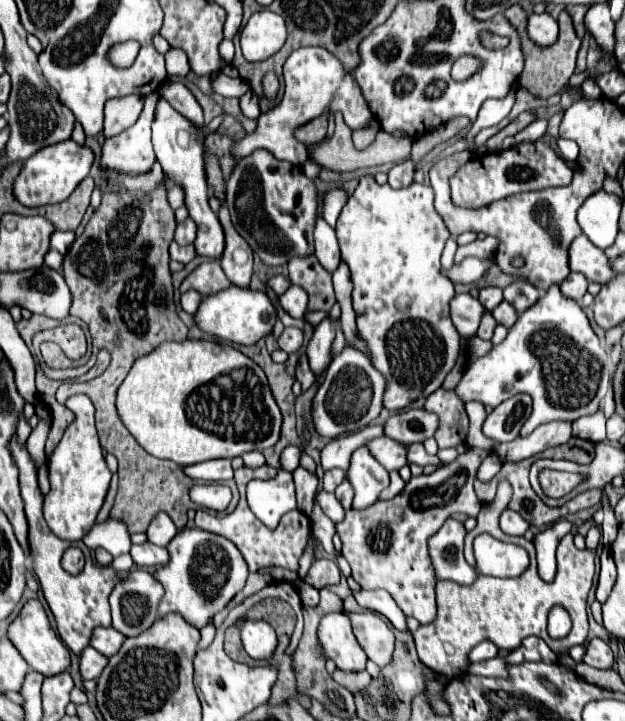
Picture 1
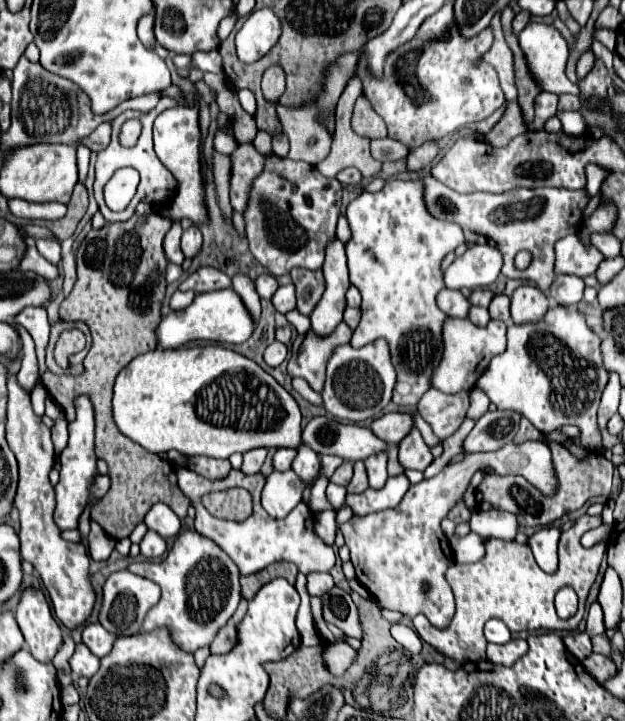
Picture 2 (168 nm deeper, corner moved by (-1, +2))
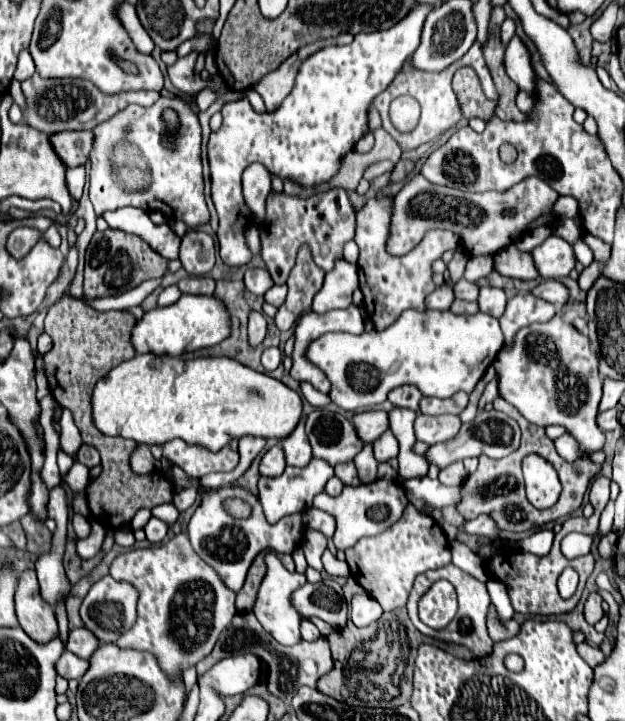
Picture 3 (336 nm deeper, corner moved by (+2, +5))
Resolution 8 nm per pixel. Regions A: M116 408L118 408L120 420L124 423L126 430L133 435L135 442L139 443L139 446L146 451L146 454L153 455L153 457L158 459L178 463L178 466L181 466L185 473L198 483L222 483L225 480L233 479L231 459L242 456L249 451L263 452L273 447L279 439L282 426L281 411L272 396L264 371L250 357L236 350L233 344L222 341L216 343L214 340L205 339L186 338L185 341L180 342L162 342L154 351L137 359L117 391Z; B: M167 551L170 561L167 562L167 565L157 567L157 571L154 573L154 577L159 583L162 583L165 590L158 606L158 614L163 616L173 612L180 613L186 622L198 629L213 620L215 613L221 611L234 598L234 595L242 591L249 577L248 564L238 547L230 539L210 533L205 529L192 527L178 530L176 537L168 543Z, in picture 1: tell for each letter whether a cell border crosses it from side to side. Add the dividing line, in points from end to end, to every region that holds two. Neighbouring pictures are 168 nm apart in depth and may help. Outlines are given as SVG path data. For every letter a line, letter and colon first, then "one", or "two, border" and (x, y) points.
A: two, border (230, 459), (225, 457), (211, 458), (182, 467)
B: one

